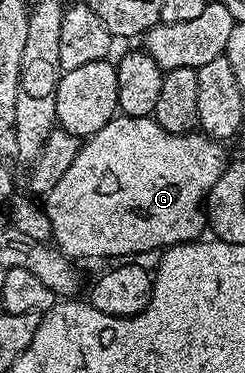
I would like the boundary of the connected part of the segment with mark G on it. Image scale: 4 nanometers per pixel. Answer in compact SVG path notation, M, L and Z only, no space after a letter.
M118 114L110 123L103 125L103 129L99 129L99 133L88 136L82 142L75 161L71 161L71 166L67 168L67 173L63 173L62 179L55 184L55 189L51 189L48 195L44 196L43 208L51 221L52 242L58 251L62 251L64 255L68 255L74 261L80 261L81 258L117 261L122 257L135 257L140 251L168 249L177 243L191 243L200 240L207 231L207 216L203 210L205 196L209 194L211 185L215 185L215 181L219 181L227 162L227 156L221 147L224 146L218 140L211 139L204 133L172 135L151 117L131 117Z

